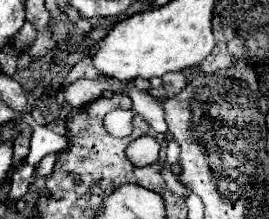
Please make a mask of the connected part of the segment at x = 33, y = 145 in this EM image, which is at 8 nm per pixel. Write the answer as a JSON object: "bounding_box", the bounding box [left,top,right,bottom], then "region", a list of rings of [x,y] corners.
{"bounding_box":[26,125,68,167],"region":[[[32,125],[32,129],[34,129],[34,133],[32,133],[32,141],[30,141],[30,153],[26,157],[26,161],[30,165],[36,167],[44,155],[58,153],[60,149],[68,147],[66,135],[54,133],[50,127],[44,127],[44,125]]]}

